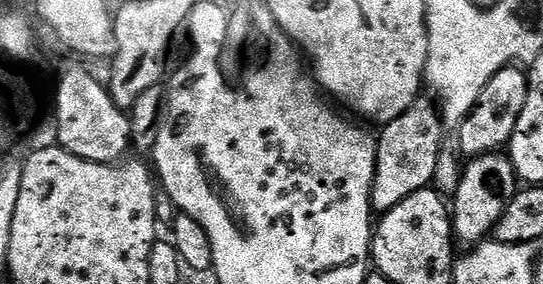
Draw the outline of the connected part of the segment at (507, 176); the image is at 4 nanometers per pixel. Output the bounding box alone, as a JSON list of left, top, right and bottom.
[451,151,519,246]

